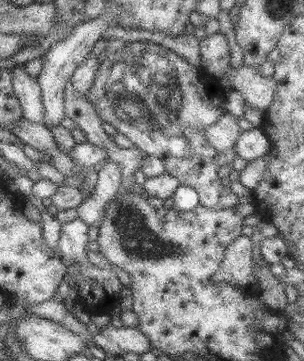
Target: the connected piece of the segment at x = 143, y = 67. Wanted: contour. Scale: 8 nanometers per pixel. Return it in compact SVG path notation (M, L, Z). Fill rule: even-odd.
M132 42L123 50L113 51L102 58L90 89L90 101L103 122L110 123L147 155L162 159L165 171L176 177L181 185L193 187L199 193L200 206L213 210L228 209L238 204L239 197L222 185L219 167L213 163L219 153L205 136L205 129L214 125L226 112L226 97L219 81L165 48L161 42Z

